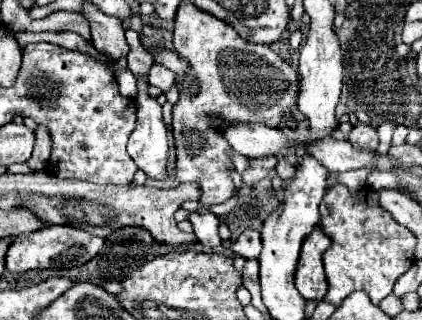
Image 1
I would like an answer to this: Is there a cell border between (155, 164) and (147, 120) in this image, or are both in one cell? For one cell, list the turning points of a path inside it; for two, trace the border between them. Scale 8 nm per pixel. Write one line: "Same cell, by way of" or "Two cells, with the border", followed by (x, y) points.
Same cell, by way of (147, 141)

